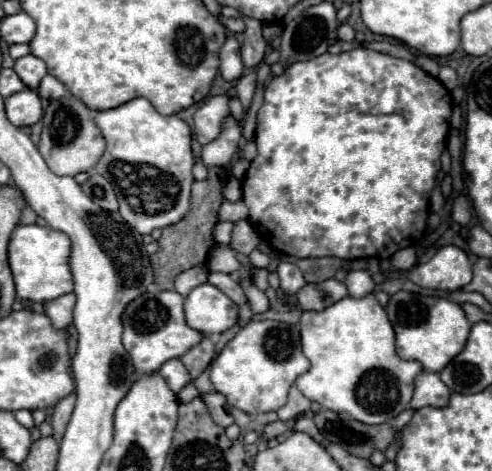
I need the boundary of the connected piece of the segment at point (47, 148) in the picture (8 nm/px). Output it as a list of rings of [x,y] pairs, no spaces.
[[[73,95],[51,99],[47,109],[49,111],[45,111],[43,115],[39,153],[43,155],[51,171],[55,171],[55,175],[71,175],[71,177],[75,177],[77,173],[93,171],[105,151],[105,139],[101,129],[93,121],[91,109]]]

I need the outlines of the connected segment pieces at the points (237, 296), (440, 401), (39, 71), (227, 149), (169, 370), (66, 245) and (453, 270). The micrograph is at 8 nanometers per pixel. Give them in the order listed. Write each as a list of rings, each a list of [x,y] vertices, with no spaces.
[[[209,273],[209,279],[207,279],[207,281],[209,281],[211,285],[215,285],[215,287],[219,287],[227,297],[235,299],[237,305],[241,305],[241,303],[247,301],[241,285],[239,285],[231,275],[227,275],[227,273]]]
[[[423,371],[415,381],[415,395],[411,399],[411,407],[447,407],[449,395],[451,393],[447,391],[447,387],[443,387],[443,381],[437,373]]]
[[[31,53],[25,57],[19,57],[15,61],[13,69],[29,89],[35,89],[35,83],[39,83],[39,79],[43,79],[43,75],[47,75],[47,67],[45,67],[43,59],[39,59]]]
[[[227,117],[223,121],[221,135],[203,147],[203,153],[201,153],[203,165],[215,167],[215,169],[229,169],[229,165],[239,149],[239,139],[241,139],[239,123],[233,117]]]
[[[171,359],[171,361],[163,363],[161,369],[159,369],[159,375],[163,375],[163,379],[167,381],[167,385],[169,385],[171,391],[175,391],[175,393],[179,393],[179,391],[191,381],[189,371],[183,367],[181,359]]]
[[[17,225],[9,241],[9,263],[15,277],[17,297],[35,303],[57,299],[59,295],[73,291],[73,275],[69,269],[71,239],[51,227],[41,225]]]
[[[449,245],[439,249],[427,263],[403,271],[403,275],[423,289],[455,291],[471,281],[473,269],[465,251],[455,245]]]

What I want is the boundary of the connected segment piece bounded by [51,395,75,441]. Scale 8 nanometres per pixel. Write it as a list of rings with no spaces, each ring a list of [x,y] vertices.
[[[69,395],[65,399],[61,399],[57,405],[55,405],[55,411],[53,411],[53,437],[55,441],[59,441],[65,433],[65,427],[69,423],[69,417],[71,417],[71,411],[73,411],[73,403],[75,403],[75,395]]]

